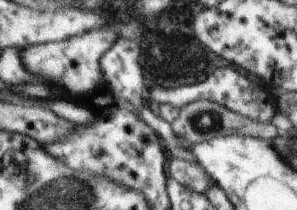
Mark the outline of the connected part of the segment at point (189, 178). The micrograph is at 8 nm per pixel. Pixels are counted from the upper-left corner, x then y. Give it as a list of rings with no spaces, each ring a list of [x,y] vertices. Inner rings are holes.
[[[170,157],[168,172],[174,180],[177,180],[179,185],[194,192],[203,194],[213,184],[211,177],[204,171],[204,168],[195,162]]]

